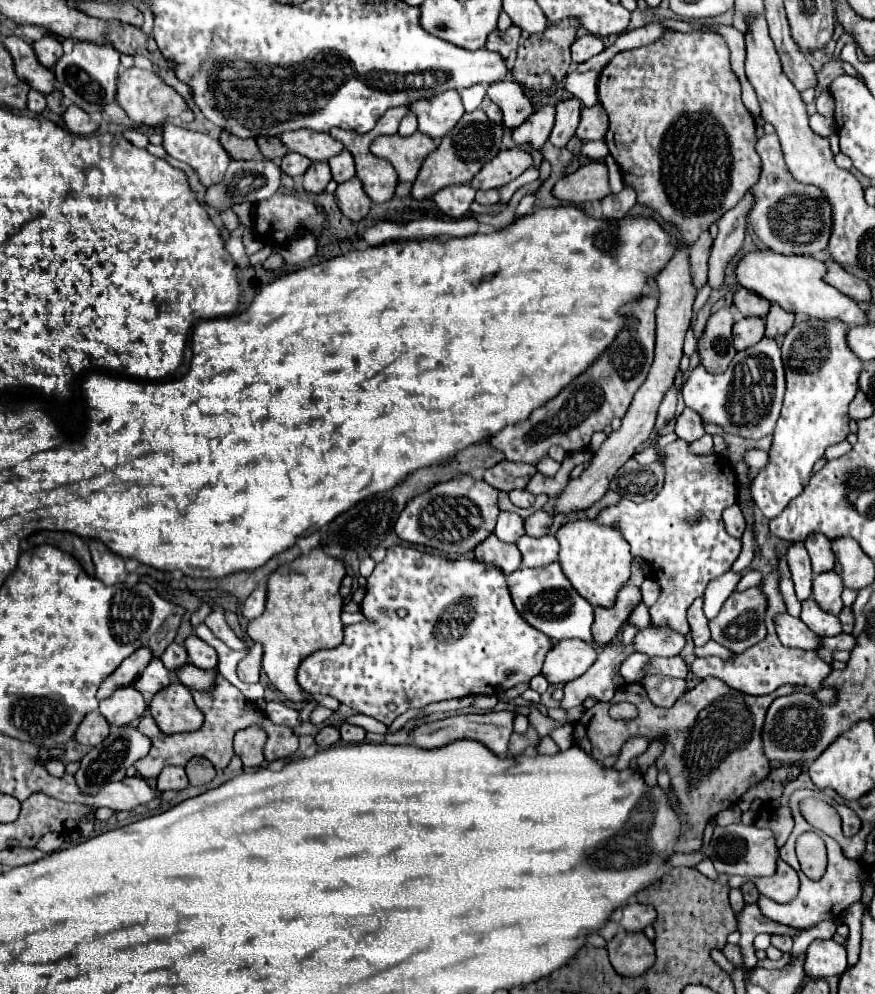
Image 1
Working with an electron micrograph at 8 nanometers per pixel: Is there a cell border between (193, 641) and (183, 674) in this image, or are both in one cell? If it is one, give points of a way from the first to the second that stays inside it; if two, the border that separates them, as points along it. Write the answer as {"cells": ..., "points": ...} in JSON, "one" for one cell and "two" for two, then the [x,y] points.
{"cells":"two","points":[[189,662],[192,663],[192,666],[198,667],[202,670],[216,670]]}

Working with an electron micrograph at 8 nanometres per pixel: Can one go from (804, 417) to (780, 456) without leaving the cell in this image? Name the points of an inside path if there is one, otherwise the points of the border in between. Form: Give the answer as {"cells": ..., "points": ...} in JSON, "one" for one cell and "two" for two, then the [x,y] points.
{"cells":"one","points":[[797,437]]}

